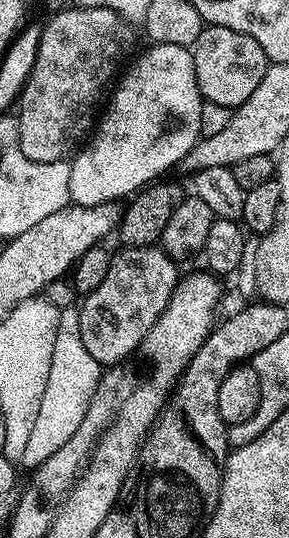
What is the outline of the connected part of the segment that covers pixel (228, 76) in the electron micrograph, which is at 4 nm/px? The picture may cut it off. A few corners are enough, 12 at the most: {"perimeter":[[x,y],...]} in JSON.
{"perimeter":[[206,24],[191,52],[202,98],[232,110],[271,64],[243,31]]}

